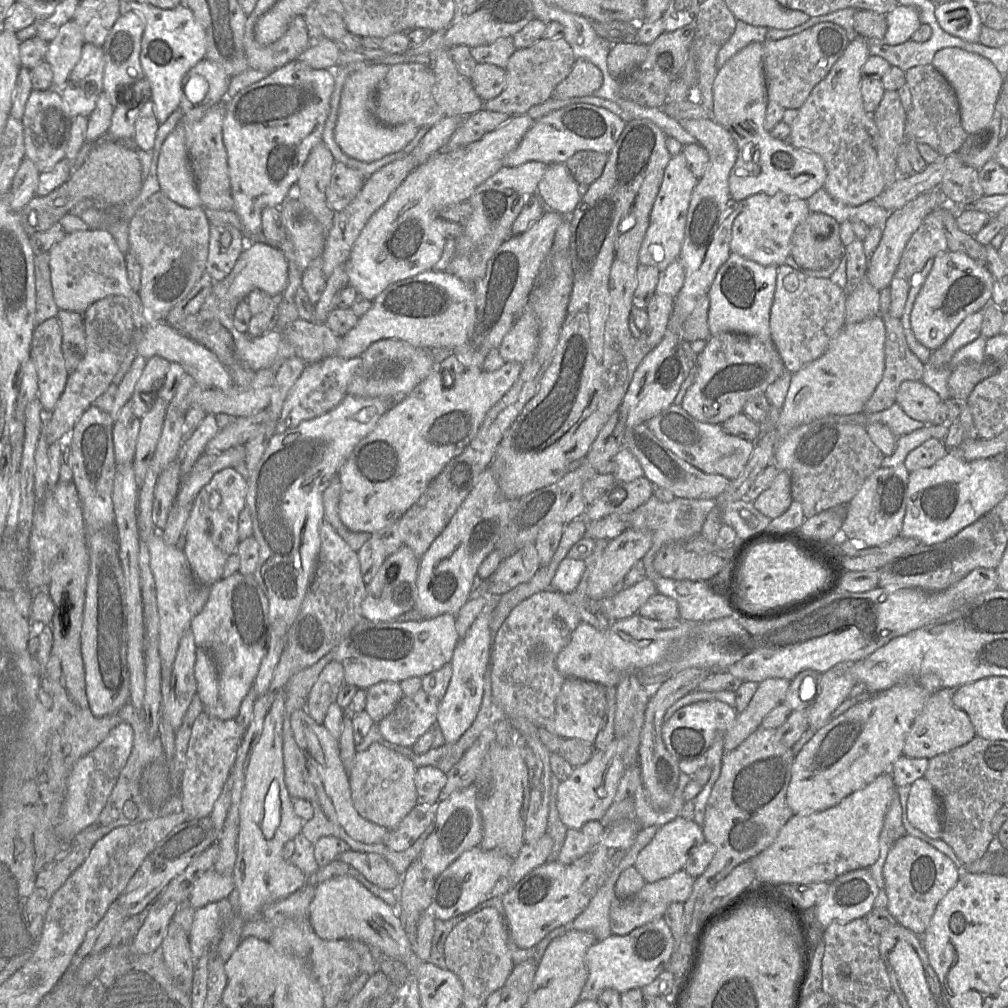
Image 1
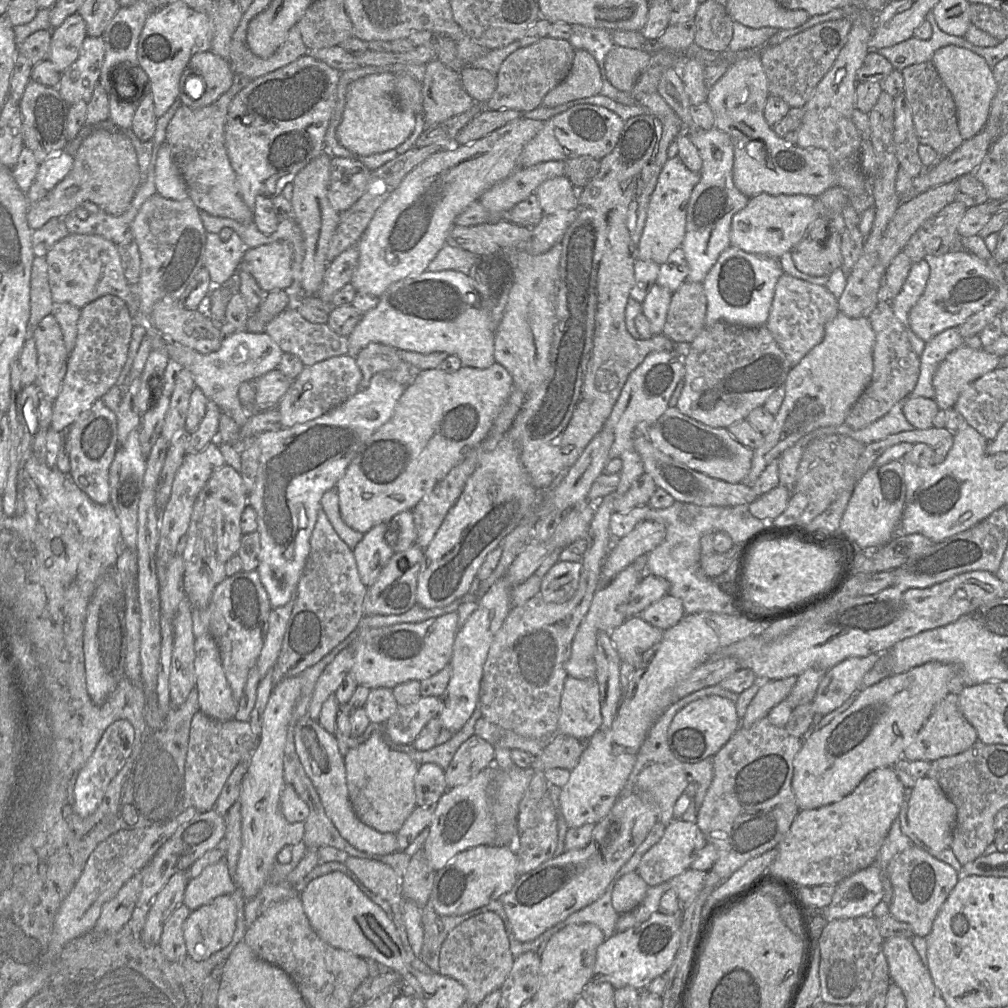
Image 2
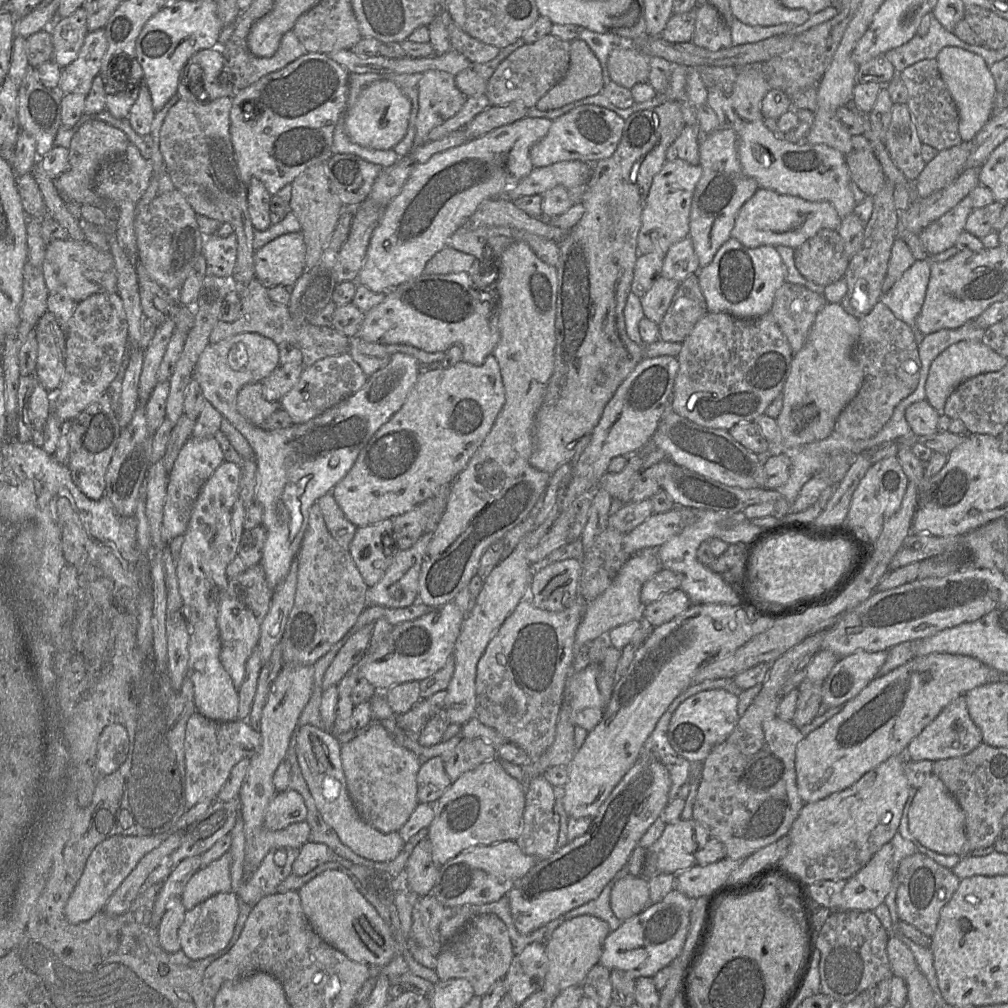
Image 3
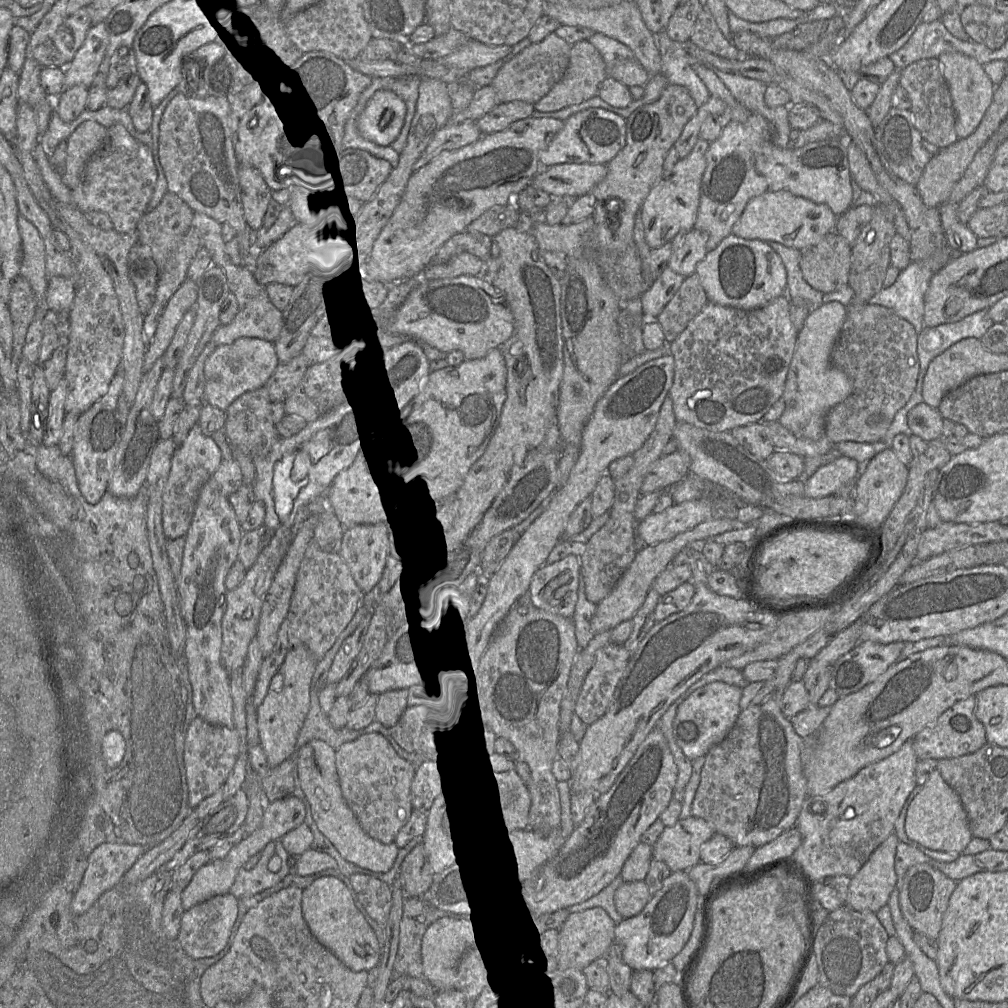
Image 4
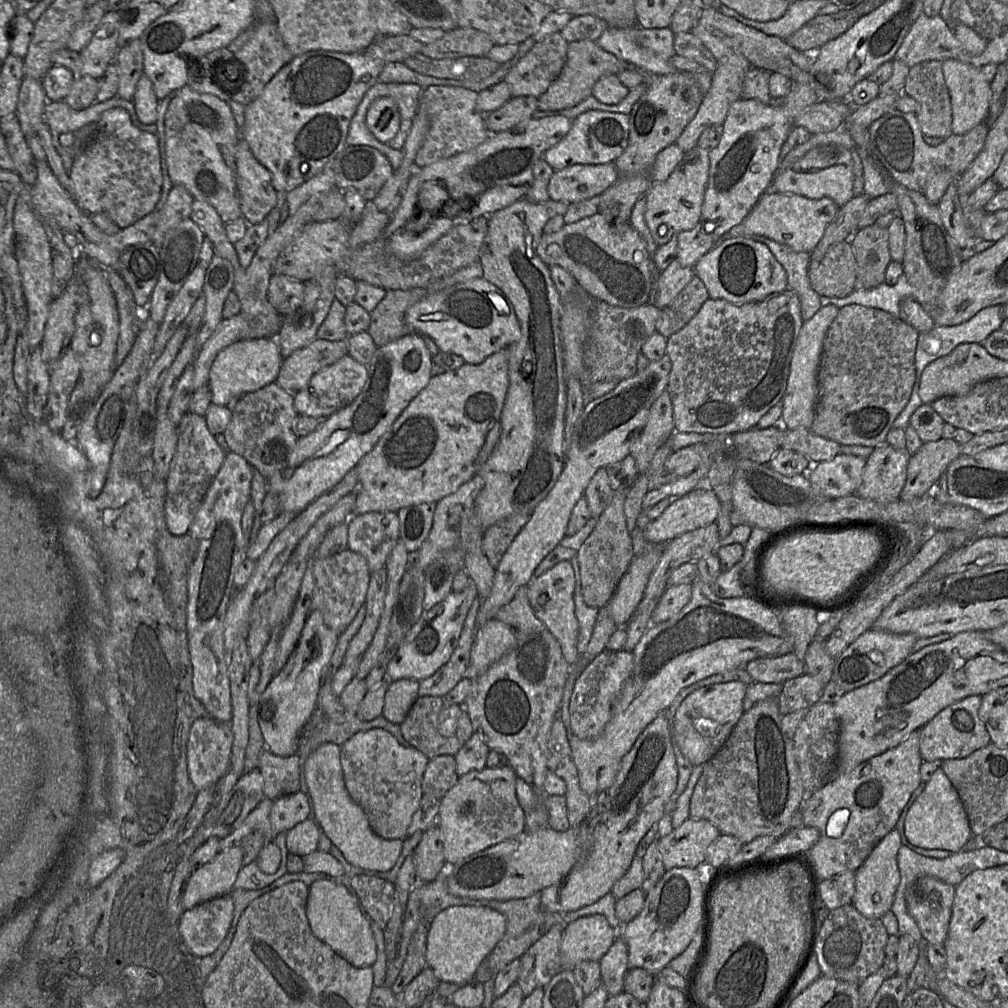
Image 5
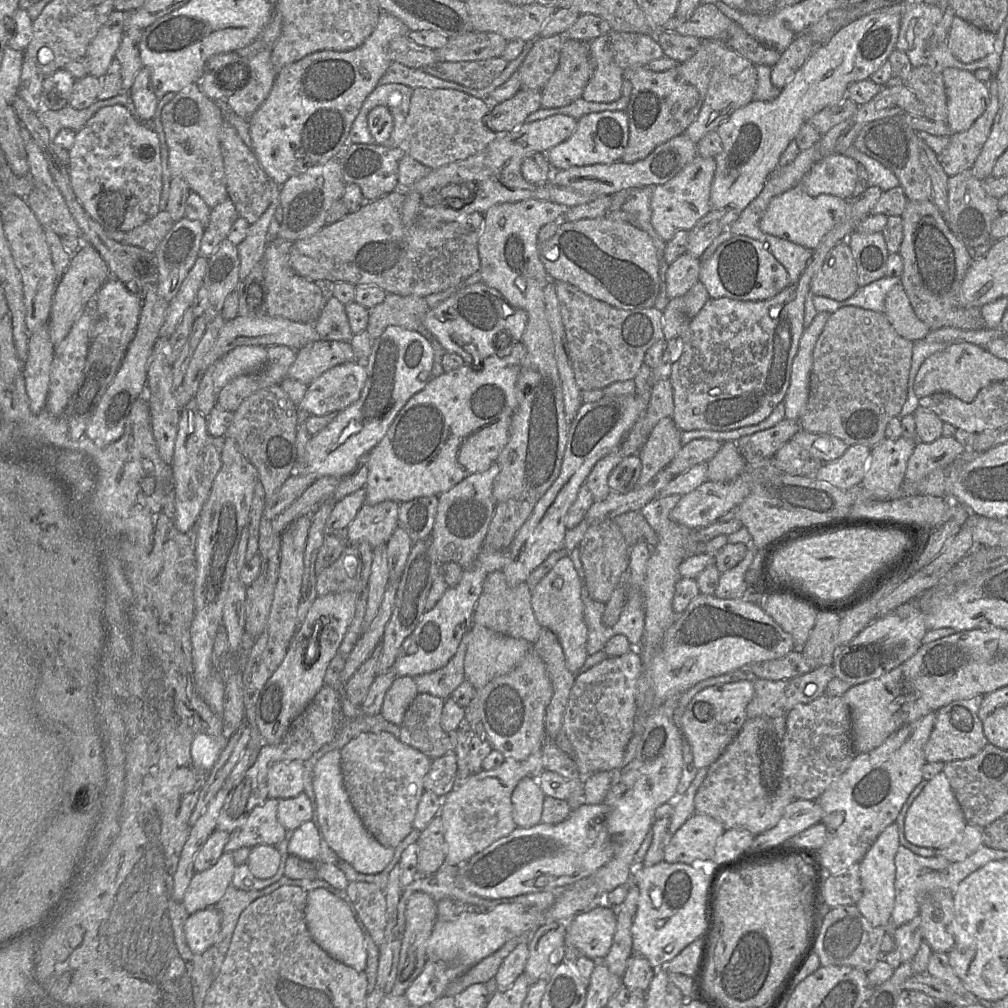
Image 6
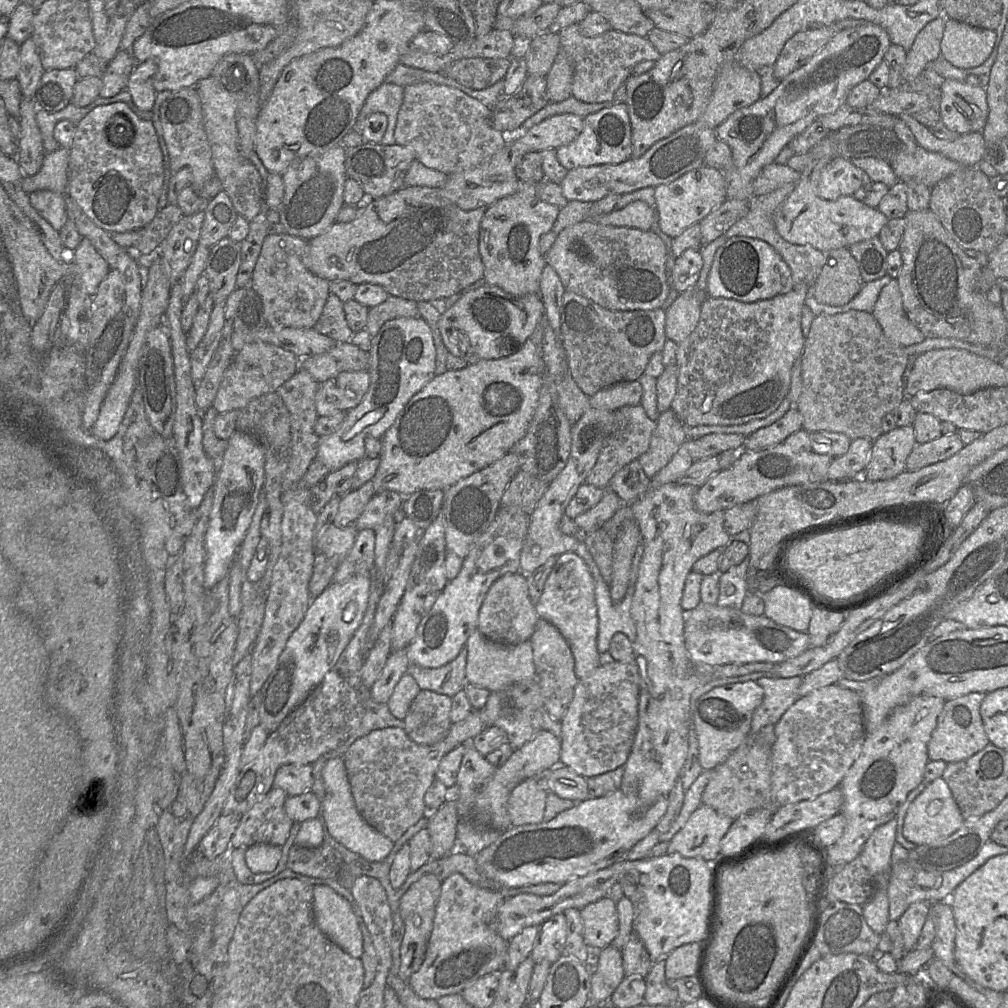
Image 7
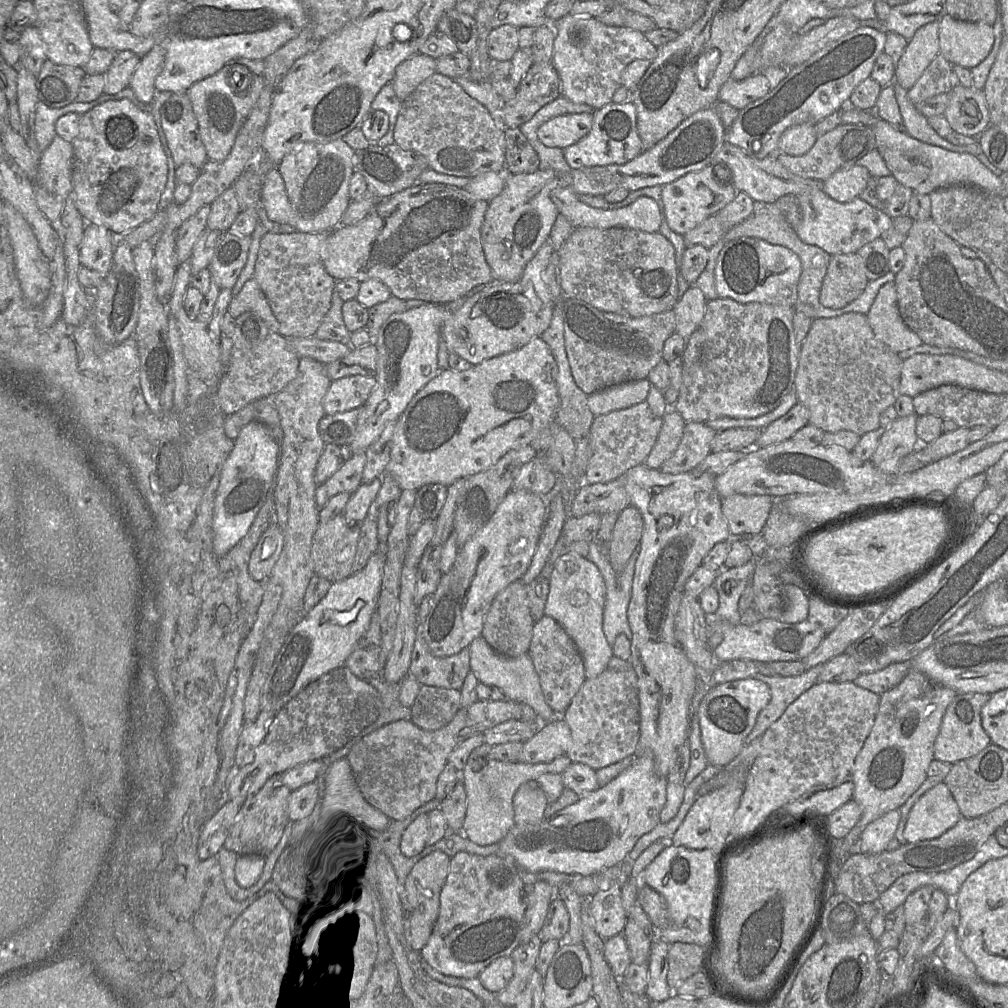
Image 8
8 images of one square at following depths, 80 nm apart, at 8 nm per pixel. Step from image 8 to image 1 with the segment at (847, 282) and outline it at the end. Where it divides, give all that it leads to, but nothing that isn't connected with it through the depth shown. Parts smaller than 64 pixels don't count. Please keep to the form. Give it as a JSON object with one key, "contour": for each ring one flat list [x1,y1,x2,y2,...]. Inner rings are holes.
{"contour":[[810,212,793,232,790,255,795,262,807,269,821,270,829,266,836,258,844,256,845,246,841,242,840,224,831,216]]}

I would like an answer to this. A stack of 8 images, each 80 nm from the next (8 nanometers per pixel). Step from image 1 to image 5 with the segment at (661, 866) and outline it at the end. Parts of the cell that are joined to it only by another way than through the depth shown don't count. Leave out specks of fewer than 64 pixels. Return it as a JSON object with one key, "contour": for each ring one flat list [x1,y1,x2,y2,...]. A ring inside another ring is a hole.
{"contour":[[688,818,679,828,659,838,659,851,665,870,698,868,706,861,708,849,720,835,719,829,711,822]]}

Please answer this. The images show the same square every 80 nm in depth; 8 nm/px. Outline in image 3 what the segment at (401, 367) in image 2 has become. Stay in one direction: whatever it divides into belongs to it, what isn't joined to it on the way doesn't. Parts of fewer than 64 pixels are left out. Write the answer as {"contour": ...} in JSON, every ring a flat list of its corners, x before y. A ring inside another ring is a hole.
{"contour":[[358,336,351,338,348,353,367,377,385,367,391,357,391,354,386,351,385,345,367,342]]}

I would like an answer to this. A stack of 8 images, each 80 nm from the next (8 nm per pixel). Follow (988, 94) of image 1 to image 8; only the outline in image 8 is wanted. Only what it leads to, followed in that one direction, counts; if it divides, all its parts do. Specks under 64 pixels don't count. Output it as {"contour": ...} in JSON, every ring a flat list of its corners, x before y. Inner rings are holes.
{"contour":[[957,85,949,94,949,103,944,112,953,131,979,137,990,125,990,117,983,89]]}

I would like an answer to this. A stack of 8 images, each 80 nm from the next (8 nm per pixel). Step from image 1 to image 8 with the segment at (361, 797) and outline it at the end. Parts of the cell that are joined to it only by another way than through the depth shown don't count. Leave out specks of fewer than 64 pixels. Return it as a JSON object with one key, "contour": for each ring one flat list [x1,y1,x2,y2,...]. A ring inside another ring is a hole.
{"contour":[[508,699,498,701,477,700,467,707,460,708,446,726,435,731,420,729,411,720,400,720,386,724,357,741,347,754,346,759,365,801,389,819,401,821,435,798,438,777,444,770,449,755,460,743,509,720,537,722,537,717,533,708,526,704]]}

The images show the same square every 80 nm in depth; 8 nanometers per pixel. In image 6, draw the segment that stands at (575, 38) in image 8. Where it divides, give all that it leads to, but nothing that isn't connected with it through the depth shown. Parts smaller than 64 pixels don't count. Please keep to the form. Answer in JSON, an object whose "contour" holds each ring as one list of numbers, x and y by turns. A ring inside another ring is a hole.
{"contour":[[611,30,588,41,587,44,593,71,581,98,589,102,610,103,620,99,625,70,646,67,650,61,664,56,654,35,650,34,621,33]]}

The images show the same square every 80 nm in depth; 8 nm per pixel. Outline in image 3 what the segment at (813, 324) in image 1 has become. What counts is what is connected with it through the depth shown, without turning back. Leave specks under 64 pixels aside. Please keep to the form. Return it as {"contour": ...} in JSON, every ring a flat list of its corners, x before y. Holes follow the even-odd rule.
{"contour":[[787,281,777,290,770,312,793,355,803,347,817,313,827,303,824,295]]}

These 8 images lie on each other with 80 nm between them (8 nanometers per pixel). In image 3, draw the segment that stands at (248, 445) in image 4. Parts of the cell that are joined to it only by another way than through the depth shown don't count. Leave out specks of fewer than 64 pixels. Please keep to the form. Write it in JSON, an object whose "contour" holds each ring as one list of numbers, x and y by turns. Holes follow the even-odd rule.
{"contour":[[261,382,243,386,238,392,236,404,237,411,256,427,262,427,273,412,282,409,280,402,270,402,264,398]]}

